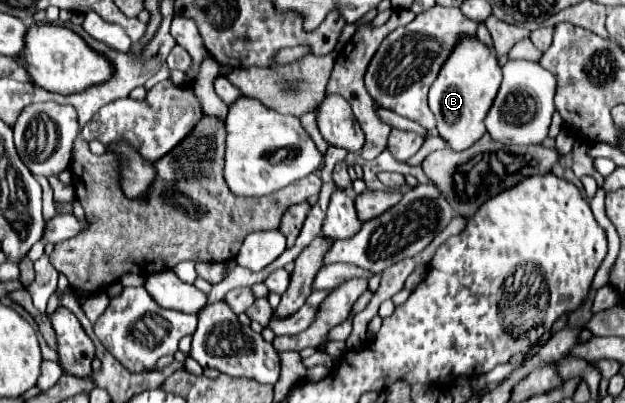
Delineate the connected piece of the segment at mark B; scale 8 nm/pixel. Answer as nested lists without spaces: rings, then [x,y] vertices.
[[[462,37],[458,47],[452,51],[450,59],[442,67],[438,79],[430,87],[428,95],[428,105],[436,117],[438,135],[446,141],[448,149],[464,151],[486,133],[484,117],[488,115],[490,105],[494,103],[500,81],[502,71],[496,55],[478,39]]]

